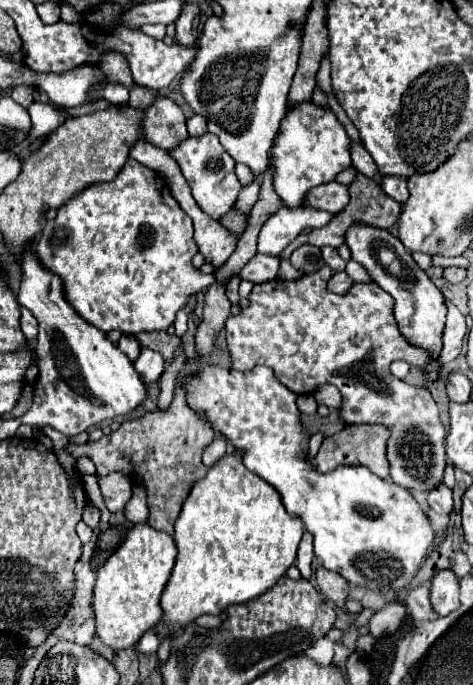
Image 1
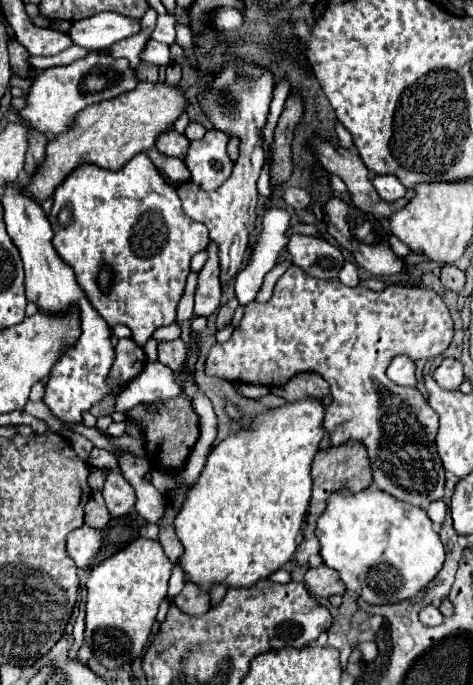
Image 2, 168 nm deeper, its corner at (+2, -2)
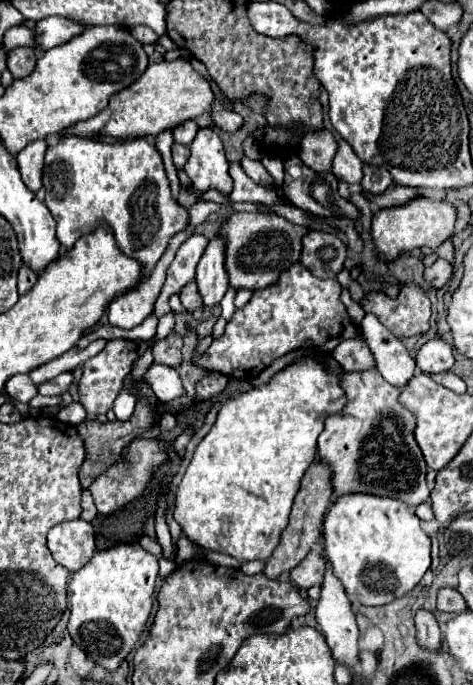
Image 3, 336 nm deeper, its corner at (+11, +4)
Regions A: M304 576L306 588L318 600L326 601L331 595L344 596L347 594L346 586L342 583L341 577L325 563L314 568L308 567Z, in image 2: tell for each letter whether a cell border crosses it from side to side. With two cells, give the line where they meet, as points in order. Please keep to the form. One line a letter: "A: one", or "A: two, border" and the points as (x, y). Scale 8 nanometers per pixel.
A: one

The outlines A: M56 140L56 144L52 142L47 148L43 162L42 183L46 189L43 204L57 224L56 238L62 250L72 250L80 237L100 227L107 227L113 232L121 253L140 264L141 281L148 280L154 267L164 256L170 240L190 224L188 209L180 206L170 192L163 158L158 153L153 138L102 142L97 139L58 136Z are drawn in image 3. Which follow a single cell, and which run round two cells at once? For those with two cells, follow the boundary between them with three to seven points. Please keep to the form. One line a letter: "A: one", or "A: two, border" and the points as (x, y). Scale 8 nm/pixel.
A: one

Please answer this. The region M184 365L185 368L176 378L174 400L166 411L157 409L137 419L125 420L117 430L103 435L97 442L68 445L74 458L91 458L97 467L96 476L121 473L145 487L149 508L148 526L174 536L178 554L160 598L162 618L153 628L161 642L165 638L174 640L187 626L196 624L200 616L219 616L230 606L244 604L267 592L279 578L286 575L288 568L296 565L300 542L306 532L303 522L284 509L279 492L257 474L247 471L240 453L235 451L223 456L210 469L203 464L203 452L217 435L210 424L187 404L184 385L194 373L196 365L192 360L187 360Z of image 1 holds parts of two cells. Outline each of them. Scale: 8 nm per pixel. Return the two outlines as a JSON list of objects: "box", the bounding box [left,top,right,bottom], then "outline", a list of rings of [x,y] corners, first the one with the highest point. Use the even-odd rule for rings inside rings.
[{"box":[68,360,217,535],"outline":[[[187,360],[184,365],[185,368],[181,370],[176,378],[174,400],[172,400],[171,406],[166,411],[157,409],[152,413],[145,413],[137,419],[125,420],[117,430],[109,435],[103,435],[97,442],[87,441],[83,445],[73,445],[72,443],[68,445],[69,452],[74,458],[80,459],[84,456],[91,458],[97,467],[96,476],[103,477],[112,472],[121,473],[127,476],[127,479],[132,479],[133,482],[145,487],[149,508],[148,526],[170,535],[174,533],[175,520],[177,520],[192,486],[205,478],[207,471],[209,471],[209,468],[203,464],[202,456],[205,448],[217,437],[210,424],[207,424],[199,415],[195,414],[195,411],[187,404],[184,385],[188,377],[194,373],[196,365],[192,360]]]},{"box":[153,451,306,640],"outline":[[[235,451],[223,456],[207,471],[205,478],[192,486],[175,520],[172,535],[178,554],[160,598],[162,618],[153,628],[159,640],[174,640],[187,626],[196,624],[200,616],[219,616],[230,606],[244,604],[267,592],[279,578],[286,575],[288,568],[296,565],[304,532],[306,529],[303,522],[289,515],[284,509],[279,492],[257,474],[247,471],[240,453]]]}]

